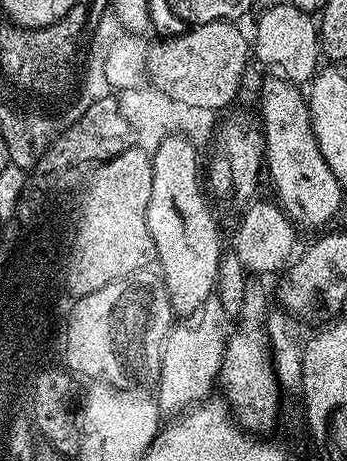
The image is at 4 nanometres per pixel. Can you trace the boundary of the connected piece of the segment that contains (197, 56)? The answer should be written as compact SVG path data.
M211 22L185 29L185 34L176 34L157 46L149 45L151 79L155 79L160 94L190 108L213 112L230 105L245 83L244 73L250 66L250 38L238 27L236 22Z

